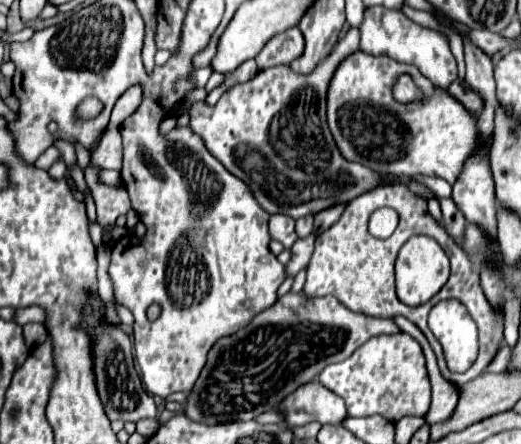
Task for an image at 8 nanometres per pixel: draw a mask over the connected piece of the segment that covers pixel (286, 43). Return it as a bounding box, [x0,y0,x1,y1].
[255,27,305,69]

